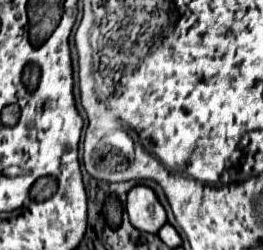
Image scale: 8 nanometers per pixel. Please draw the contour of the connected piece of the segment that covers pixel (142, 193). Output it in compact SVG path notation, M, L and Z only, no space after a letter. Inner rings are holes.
M134 186L128 192L126 212L132 226L142 232L156 234L166 224L164 206L158 202L154 190L150 190L148 186Z

